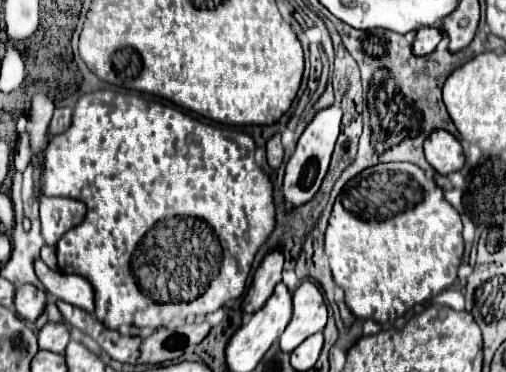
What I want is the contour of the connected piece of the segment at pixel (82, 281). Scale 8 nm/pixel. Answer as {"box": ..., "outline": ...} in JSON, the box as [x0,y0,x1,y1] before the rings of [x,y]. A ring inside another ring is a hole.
{"box":[35,259,95,313],"outline":[[[41,259],[35,261],[35,271],[51,295],[55,295],[57,299],[63,299],[87,313],[95,311],[95,291],[93,291],[93,285],[85,277],[53,271]]]}

